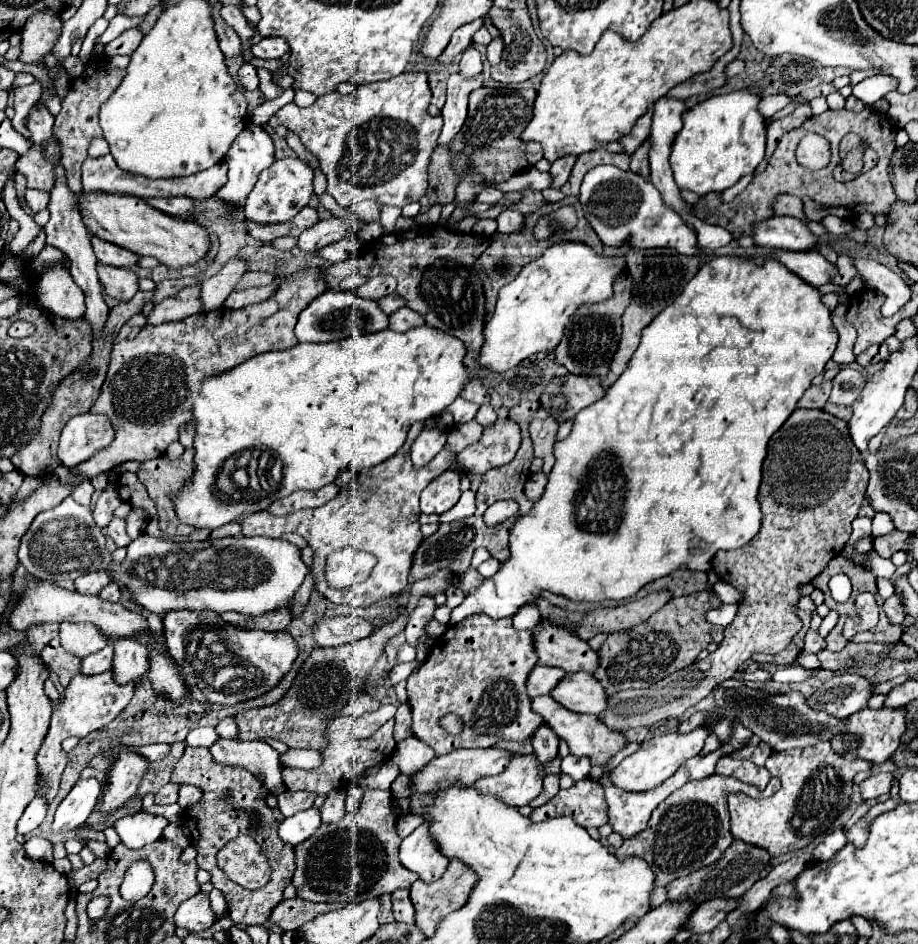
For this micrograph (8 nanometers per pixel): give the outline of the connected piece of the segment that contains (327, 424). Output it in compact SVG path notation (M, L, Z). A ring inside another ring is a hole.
M415 327L407 333L395 333L391 329L347 337L331 343L297 343L283 351L259 353L245 363L203 379L203 389L193 405L195 417L195 467L193 475L185 479L177 493L171 493L175 515L181 523L197 529L217 529L231 521L241 521L245 515L267 509L267 499L257 502L234 502L215 497L215 467L231 455L245 449L275 451L281 457L283 471L271 455L259 455L257 475L263 491L277 487L276 498L291 495L299 489L321 489L335 481L339 471L363 471L393 457L405 443L409 427L419 419L441 415L467 385L467 371L463 365L465 347L459 339L443 335L433 327Z

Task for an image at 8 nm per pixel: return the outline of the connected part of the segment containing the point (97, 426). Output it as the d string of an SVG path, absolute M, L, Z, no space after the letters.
M83 413L63 427L61 443L59 443L59 461L65 467L75 467L75 463L81 463L87 459L87 455L93 455L95 451L107 447L111 439L115 437L115 431L111 431L111 423L95 413Z

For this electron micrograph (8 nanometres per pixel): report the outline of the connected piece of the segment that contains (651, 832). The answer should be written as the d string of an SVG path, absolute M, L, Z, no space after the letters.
M711 775L707 779L687 783L679 787L669 799L665 799L657 807L657 811L653 811L647 831L643 831L643 835L637 835L635 839L623 841L621 849L617 849L615 855L621 861L627 857L645 859L655 873L655 887L663 887L675 881L677 877L685 877L701 867L719 861L725 849L733 843L729 831L729 811L727 811L727 795L731 791L743 791L753 799L771 797L773 793L779 791L779 779L772 777L765 791L759 791L757 787L739 783L737 779L723 775Z

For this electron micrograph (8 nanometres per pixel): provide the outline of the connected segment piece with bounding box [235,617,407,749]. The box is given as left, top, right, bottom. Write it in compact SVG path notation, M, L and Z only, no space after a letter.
M399 617L391 625L379 627L375 629L373 635L361 641L355 641L351 645L315 649L311 657L307 659L307 663L301 667L301 673L297 675L295 685L279 703L263 707L263 709L237 713L235 721L239 727L239 739L251 741L251 739L273 737L277 741L283 741L287 747L321 749L323 743L327 743L323 731L329 721L325 719L325 715L343 709L345 703L353 699L355 691L367 683L369 669L377 663L389 639L405 629L405 623L407 623L407 617Z

